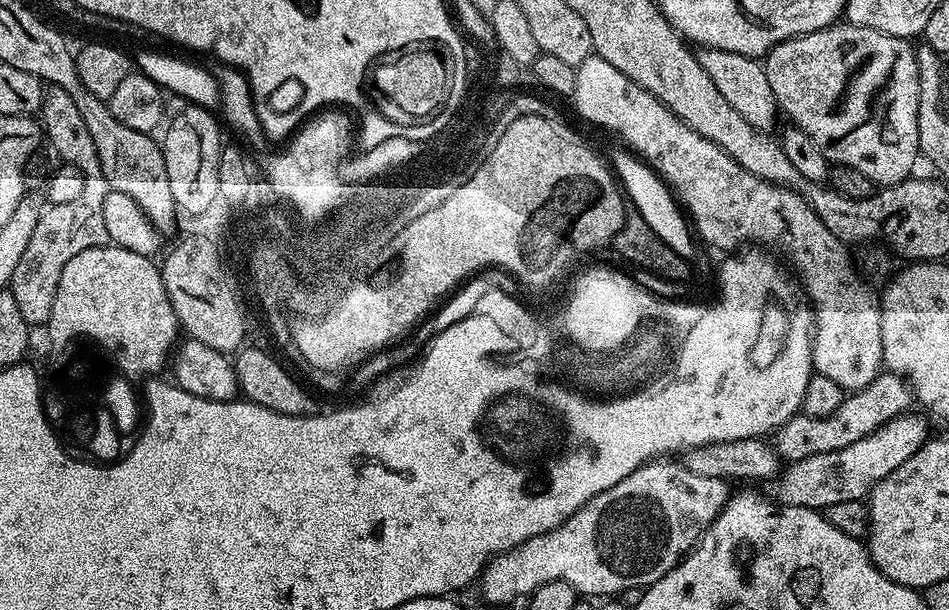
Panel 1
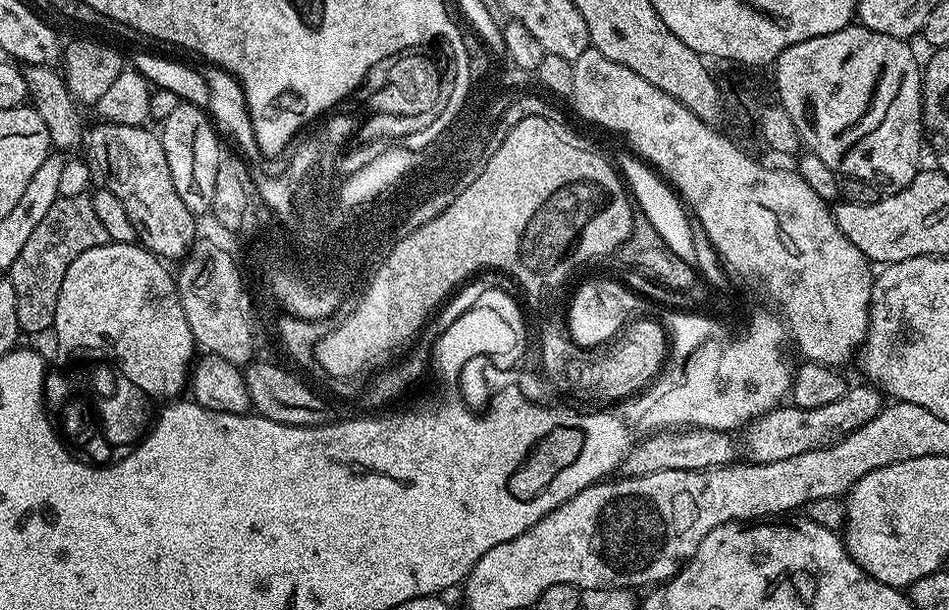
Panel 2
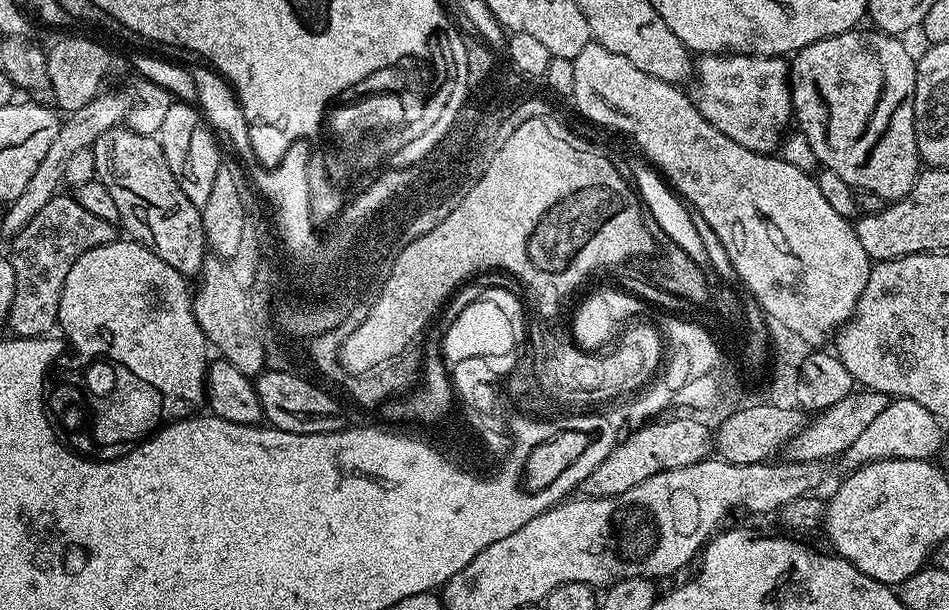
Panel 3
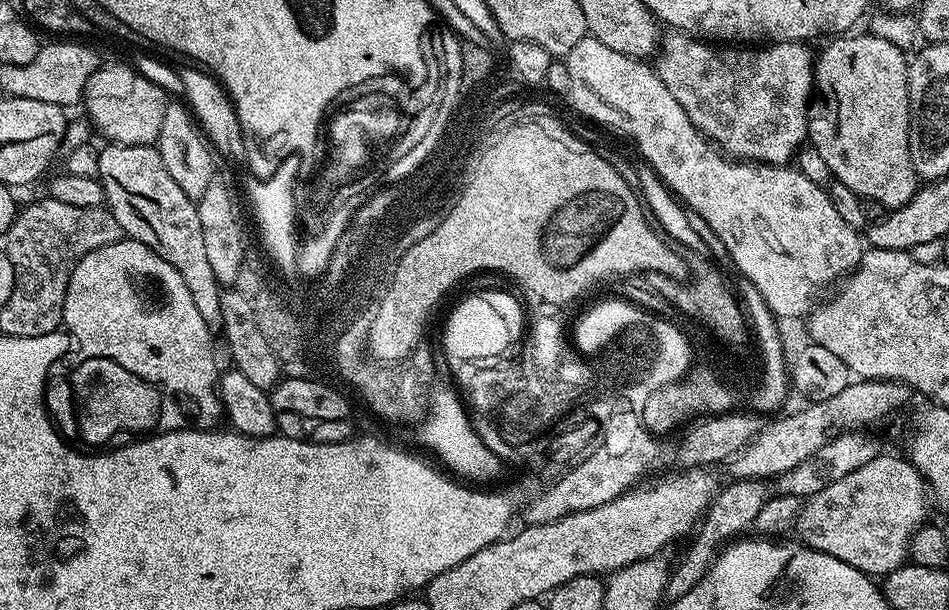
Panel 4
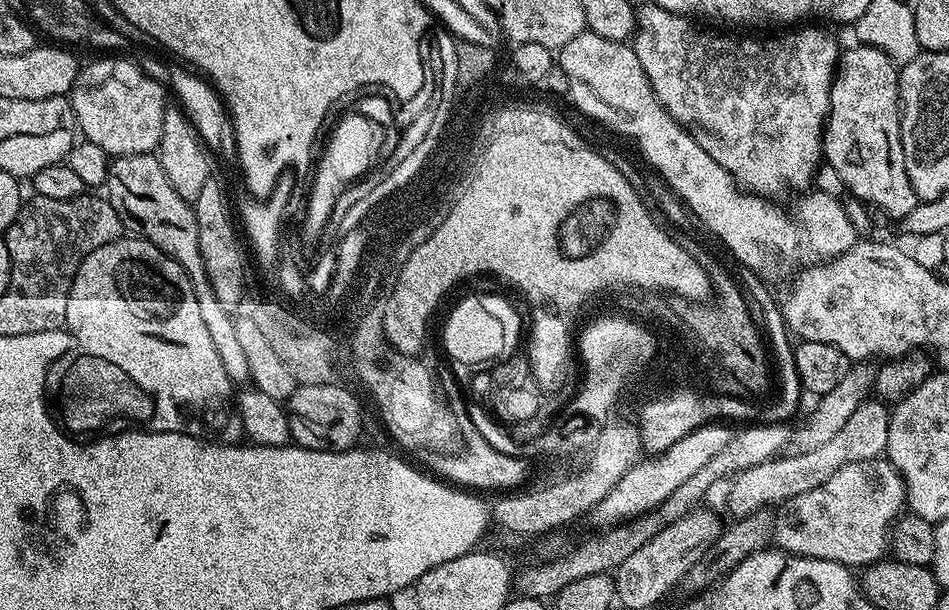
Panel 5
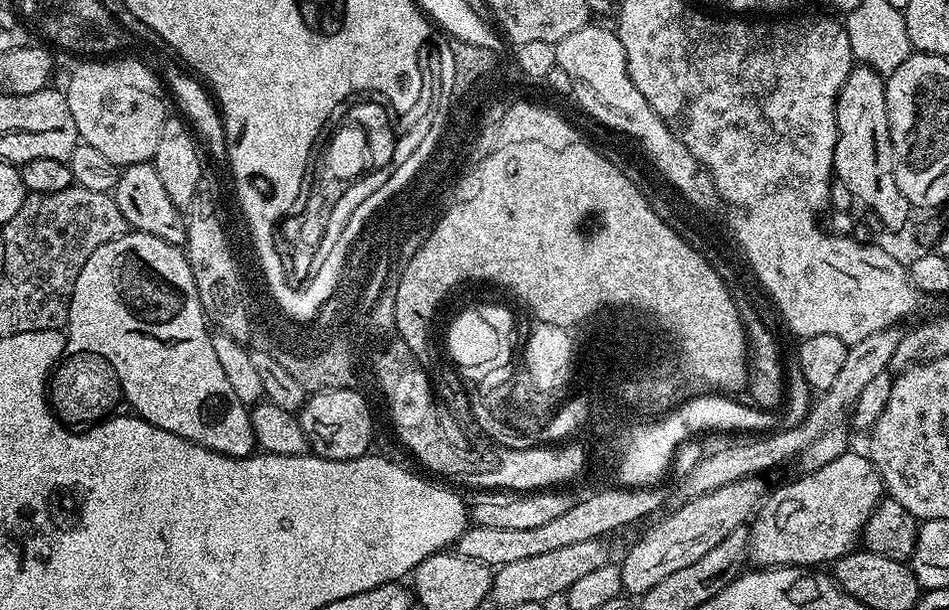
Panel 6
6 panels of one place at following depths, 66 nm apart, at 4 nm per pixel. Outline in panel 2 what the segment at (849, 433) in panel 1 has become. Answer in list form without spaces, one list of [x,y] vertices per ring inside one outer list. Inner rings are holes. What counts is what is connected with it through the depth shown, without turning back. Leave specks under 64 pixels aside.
[[[863,383],[858,385],[857,388],[849,387],[846,394],[842,398],[838,398],[838,402],[830,402],[826,406],[818,406],[817,408],[781,406],[770,410],[766,414],[762,414],[756,420],[751,420],[742,432],[742,435],[744,435],[742,448],[743,451],[744,448],[748,451],[747,459],[753,464],[783,462],[786,458],[794,458],[797,454],[806,454],[815,448],[825,447],[829,442],[835,441],[837,438],[854,430],[858,430],[862,426],[866,426],[866,422],[870,422],[870,418],[877,416],[881,408],[885,407],[886,400],[882,395],[881,389],[873,386],[871,383]]]

